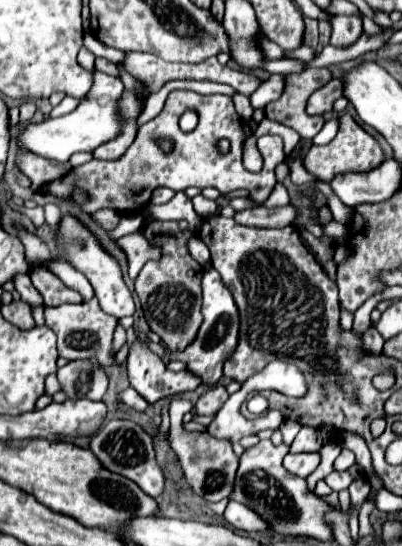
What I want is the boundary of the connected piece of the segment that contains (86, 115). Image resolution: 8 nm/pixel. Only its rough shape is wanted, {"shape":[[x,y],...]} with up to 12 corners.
{"shape":[[87,48],[79,62],[93,88],[79,106],[27,124],[19,144],[69,162],[93,152],[125,126],[115,76],[95,70]]}

